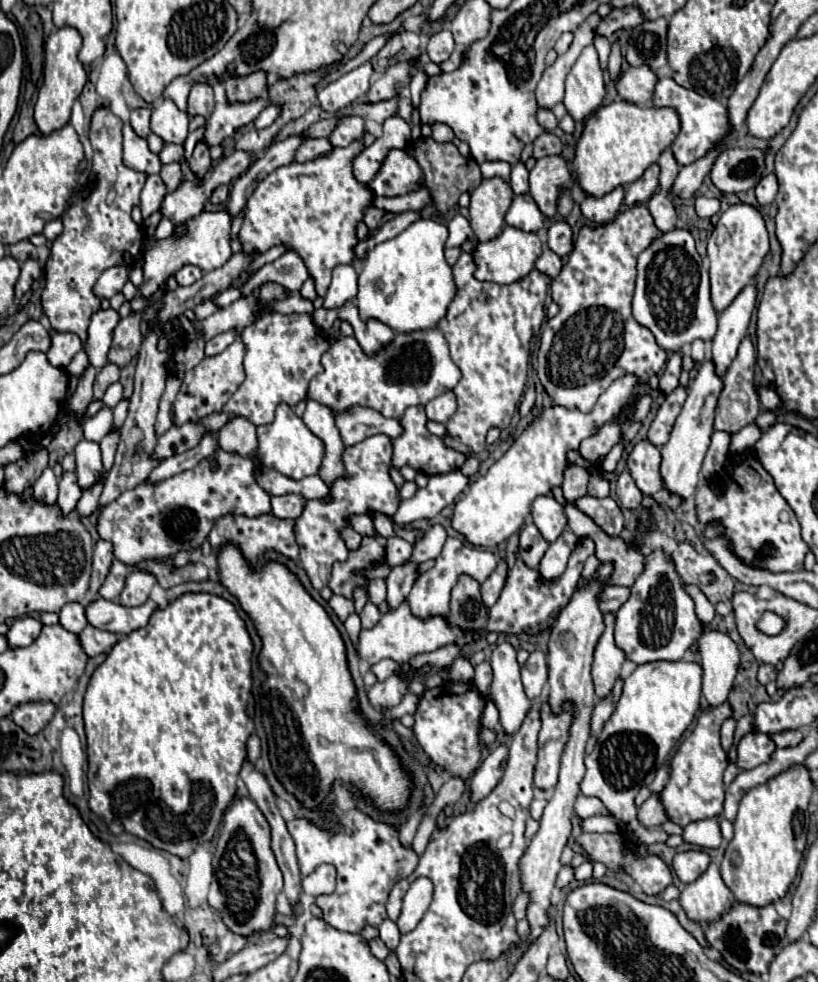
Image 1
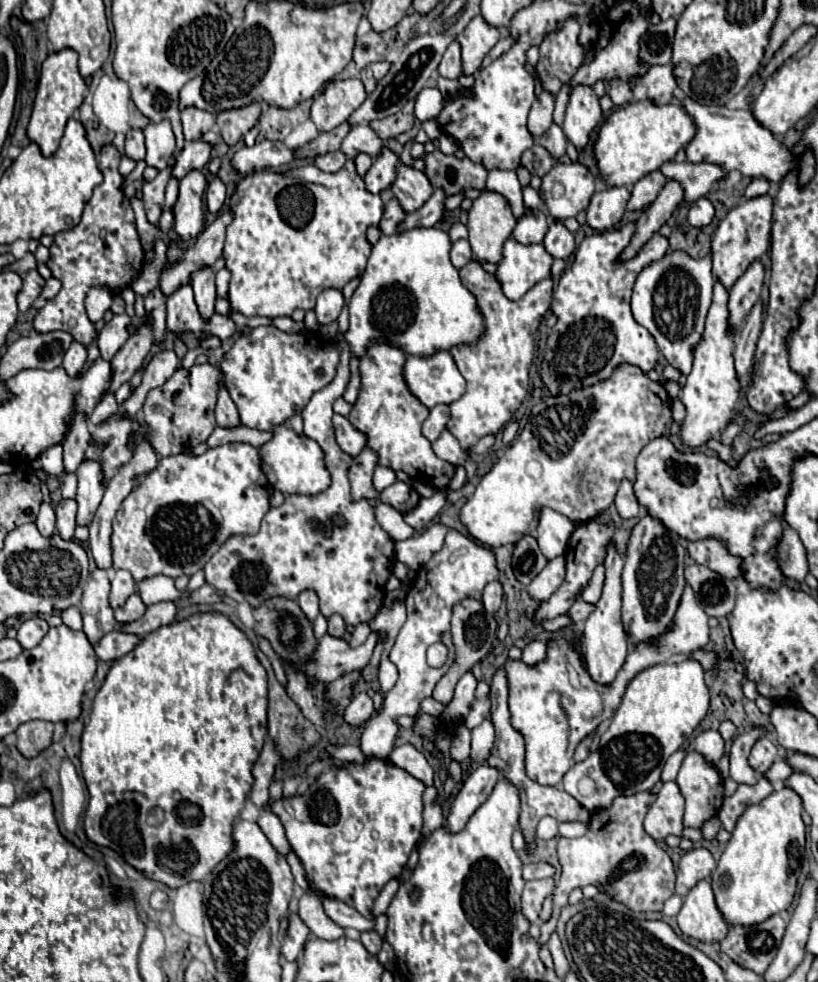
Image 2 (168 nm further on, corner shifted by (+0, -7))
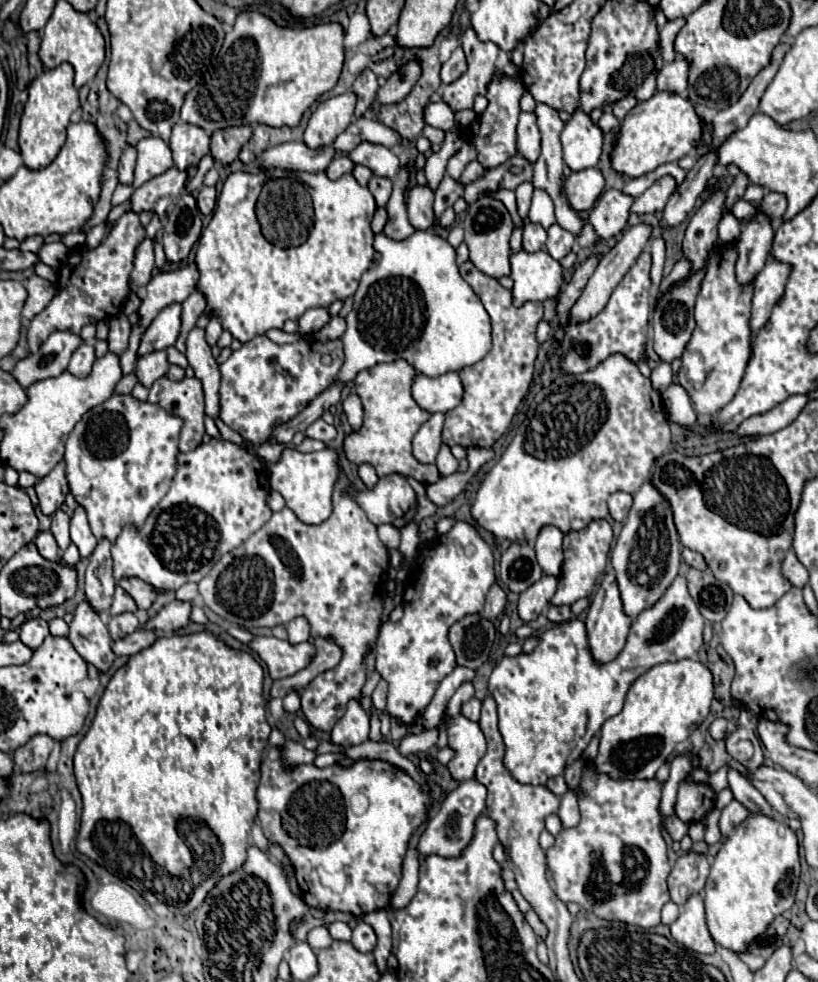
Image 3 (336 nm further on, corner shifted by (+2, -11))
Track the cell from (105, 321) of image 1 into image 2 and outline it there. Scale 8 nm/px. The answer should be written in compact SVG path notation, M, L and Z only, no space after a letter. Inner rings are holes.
M125 313L115 315L109 323L105 323L105 327L97 335L97 347L101 351L101 359L111 361L113 355L125 345L125 341L129 339L129 333L127 333L129 323L131 323L131 317Z

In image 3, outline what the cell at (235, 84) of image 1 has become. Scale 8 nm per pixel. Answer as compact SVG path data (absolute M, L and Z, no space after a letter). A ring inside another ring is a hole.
M249 125L215 131L211 135L211 155L215 161L221 161L223 165L231 165L249 139L251 139Z

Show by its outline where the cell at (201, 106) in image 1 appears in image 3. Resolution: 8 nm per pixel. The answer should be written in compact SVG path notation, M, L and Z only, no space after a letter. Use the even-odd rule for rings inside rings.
M177 123L173 127L169 149L173 153L173 163L179 171L187 171L197 167L203 155L209 153L209 135L195 125Z

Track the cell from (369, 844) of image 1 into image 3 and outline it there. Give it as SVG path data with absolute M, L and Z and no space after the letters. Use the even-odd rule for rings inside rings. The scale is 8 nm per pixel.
M271 747L261 763L261 783L259 783L259 789L257 789L257 799L259 799L259 825L265 833L265 837L269 839L269 843L273 845L279 845L285 855L289 857L289 861L293 863L293 869L295 869L295 877L297 877L297 883L299 883L299 889L301 889L301 899L309 905L309 907L315 907L315 909L321 909L321 911L343 911L343 913L353 913L355 917L361 917L365 913L371 913L375 909L385 909L391 901L391 893L397 889L399 885L399 879L401 879L401 863L403 863L403 857L407 853L407 845L409 845L409 839L411 835L417 831L419 825L423 825L427 819L429 819L429 805L433 805L437 799L441 797L441 787L433 781L429 781L429 791L423 791L421 785L411 779L405 771L393 767L391 763L385 763L385 761L369 761L369 759L359 759L359 761L353 761L353 765L349 767L343 767L343 765L329 765L329 767L315 767L315 765L297 765L293 769L287 769L285 763L283 763L283 757L281 757L281 747ZM355 793L361 793L369 799L369 809L363 813L363 815L355 815L351 809L349 809L349 799L351 795Z

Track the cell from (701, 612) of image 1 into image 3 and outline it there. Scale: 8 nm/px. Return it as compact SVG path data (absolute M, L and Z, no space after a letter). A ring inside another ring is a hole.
M677 575L675 581L663 593L663 597L653 607L637 615L623 651L609 663L597 663L593 659L587 643L585 623L577 617L545 631L539 639L539 645L531 653L503 657L501 663L495 665L487 689L497 703L499 733L505 743L503 765L509 771L509 775L515 781L529 785L545 785L547 779L563 775L575 743L581 741L581 747L585 747L587 741L601 729L603 721L617 715L623 709L625 695L639 675L649 671L653 665L665 661L679 661L687 657L691 659L697 655L697 651L703 647L703 623L705 619L687 591L687 579Z

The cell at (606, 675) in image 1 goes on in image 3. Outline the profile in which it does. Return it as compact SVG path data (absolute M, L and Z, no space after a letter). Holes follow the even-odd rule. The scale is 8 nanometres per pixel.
M607 573L603 577L597 593L591 599L591 605L587 609L587 619L585 619L587 635L589 635L589 645L591 645L591 653L593 653L595 661L609 663L611 659L615 659L615 655L619 655L619 651L623 649L623 643L627 639L631 623L633 623L633 619L623 611L623 605L621 605L615 573Z

